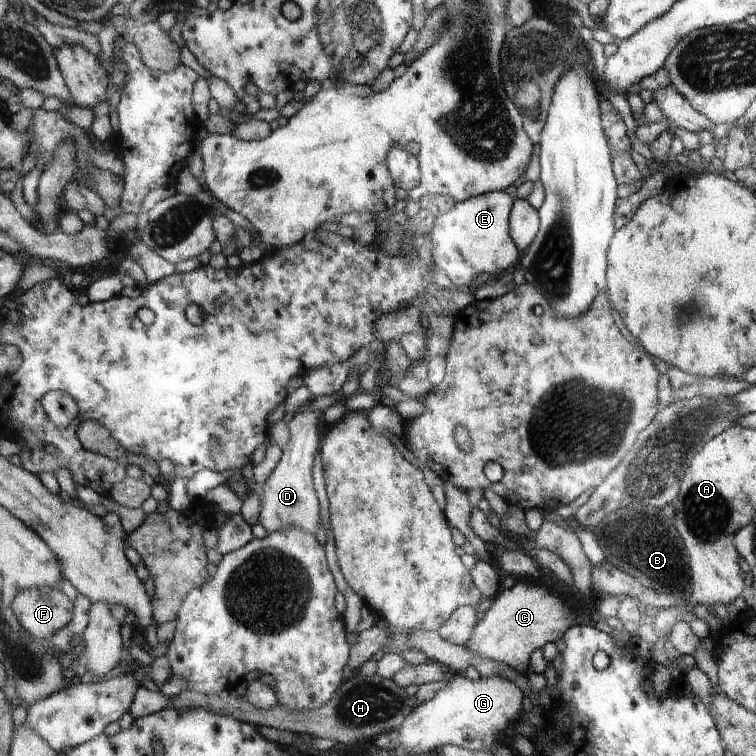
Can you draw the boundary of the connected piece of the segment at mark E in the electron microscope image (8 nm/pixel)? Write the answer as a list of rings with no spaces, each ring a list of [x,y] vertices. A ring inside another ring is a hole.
[[[488,192],[474,196],[455,206],[434,220],[431,242],[433,264],[456,285],[466,288],[482,273],[501,275],[513,270],[522,258],[522,252],[510,236],[510,215],[515,200],[506,192]]]

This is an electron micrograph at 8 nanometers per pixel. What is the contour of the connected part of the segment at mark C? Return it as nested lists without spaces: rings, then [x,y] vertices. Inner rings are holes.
[[[520,580],[513,588],[500,592],[500,595],[493,600],[492,606],[482,613],[480,623],[476,624],[476,629],[471,639],[467,641],[466,648],[484,659],[502,662],[524,674],[526,668],[528,668],[530,654],[536,648],[542,649],[546,642],[559,644],[564,632],[574,624],[574,618],[570,618],[568,612],[566,612],[566,606],[564,606],[566,600],[562,602],[562,599],[564,599],[562,596],[558,598],[556,594],[550,594],[550,591],[552,591],[550,588],[546,590],[546,586],[542,588],[542,586],[534,586],[534,582]]]

